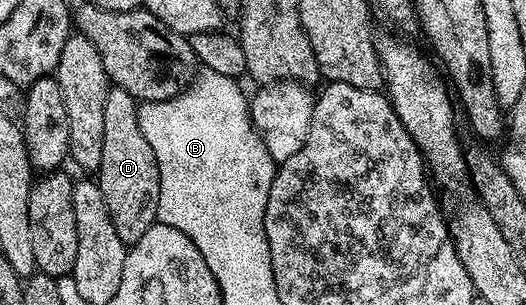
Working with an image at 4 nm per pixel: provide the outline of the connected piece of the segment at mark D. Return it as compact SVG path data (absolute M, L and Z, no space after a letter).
M111 86L105 98L105 143L101 145L101 166L97 173L97 183L105 206L109 210L109 218L113 218L113 230L117 230L117 238L128 246L137 242L137 238L145 235L145 230L153 226L159 219L159 195L161 194L161 178L157 158L153 154L153 146L145 142L145 134L141 134L139 125L139 104L135 97L125 90Z

